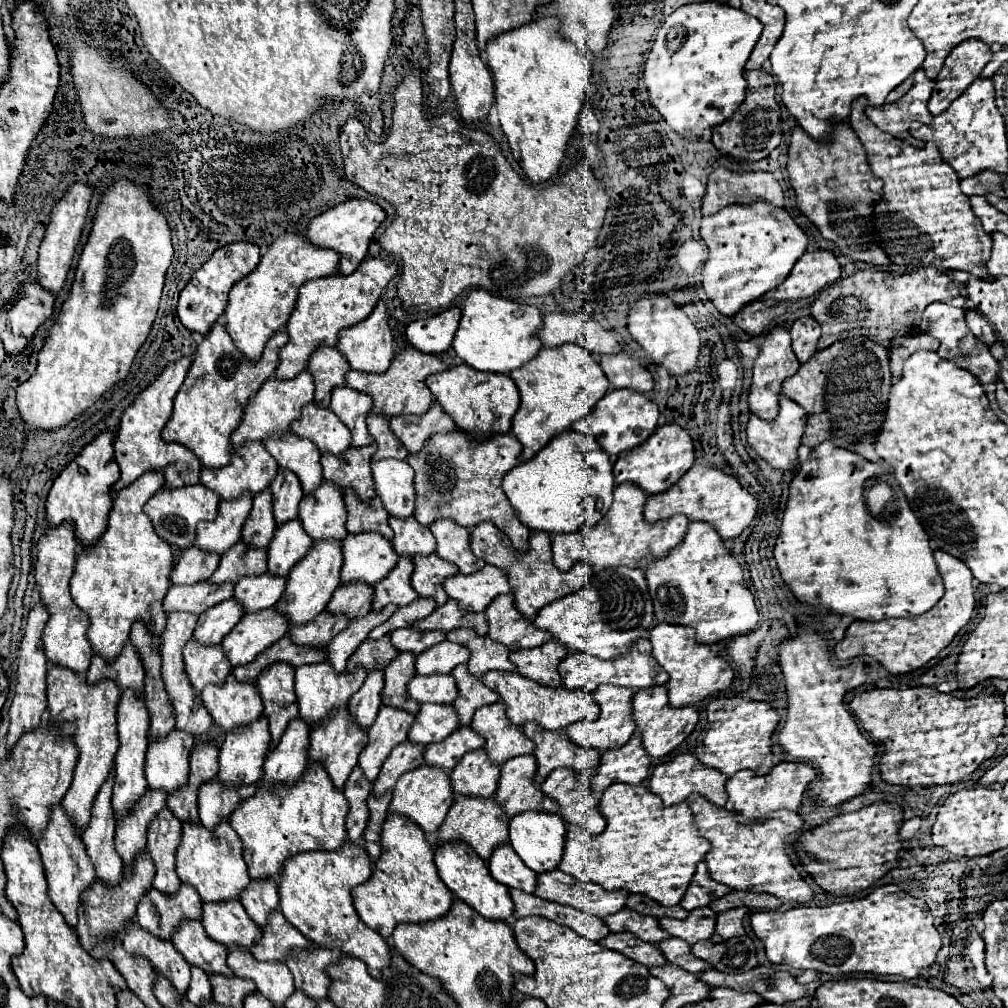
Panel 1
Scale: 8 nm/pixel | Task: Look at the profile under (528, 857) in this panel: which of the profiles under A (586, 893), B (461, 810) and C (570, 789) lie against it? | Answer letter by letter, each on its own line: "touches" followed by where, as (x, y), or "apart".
A: touches (546, 871)
B: touches (508, 829)
C: touches (562, 818)

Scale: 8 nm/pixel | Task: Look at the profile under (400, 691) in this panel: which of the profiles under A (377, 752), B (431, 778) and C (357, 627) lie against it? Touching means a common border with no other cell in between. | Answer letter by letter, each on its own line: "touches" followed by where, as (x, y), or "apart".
A: touches (399, 707)
B: apart
C: apart

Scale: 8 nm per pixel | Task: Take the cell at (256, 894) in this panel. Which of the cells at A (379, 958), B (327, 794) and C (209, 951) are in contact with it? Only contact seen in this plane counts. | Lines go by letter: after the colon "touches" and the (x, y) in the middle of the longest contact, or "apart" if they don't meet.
A: touches (277, 893)
B: touches (263, 877)
C: apart

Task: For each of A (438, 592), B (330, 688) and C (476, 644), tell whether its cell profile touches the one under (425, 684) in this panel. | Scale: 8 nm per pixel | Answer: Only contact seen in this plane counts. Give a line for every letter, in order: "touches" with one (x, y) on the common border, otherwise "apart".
A: apart
B: apart
C: apart

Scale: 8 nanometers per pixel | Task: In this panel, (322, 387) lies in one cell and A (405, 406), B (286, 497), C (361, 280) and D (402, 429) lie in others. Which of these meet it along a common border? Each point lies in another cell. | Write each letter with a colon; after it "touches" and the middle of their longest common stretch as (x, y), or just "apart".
A: touches (345, 376)
B: apart
C: touches (315, 350)
D: apart

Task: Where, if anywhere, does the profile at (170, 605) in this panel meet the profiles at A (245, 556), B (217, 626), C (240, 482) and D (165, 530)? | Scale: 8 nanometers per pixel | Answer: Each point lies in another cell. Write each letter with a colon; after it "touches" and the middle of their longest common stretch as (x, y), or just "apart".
A: touches (221, 583)
B: touches (214, 605)
C: apart
D: apart

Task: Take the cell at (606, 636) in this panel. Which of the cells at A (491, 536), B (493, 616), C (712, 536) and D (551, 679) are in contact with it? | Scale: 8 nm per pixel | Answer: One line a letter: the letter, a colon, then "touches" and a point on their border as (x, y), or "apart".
A: touches (564, 595)
B: touches (542, 629)
C: touches (650, 596)
D: touches (562, 643)

